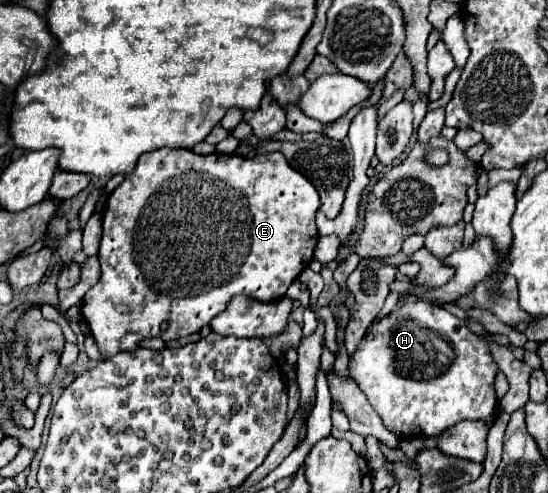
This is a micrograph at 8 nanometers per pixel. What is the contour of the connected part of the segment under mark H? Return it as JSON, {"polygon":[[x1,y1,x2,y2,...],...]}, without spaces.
{"polygon":[[410,298,400,310,394,310,390,316,380,320,380,324,372,324,370,330,374,330,374,334,368,334,360,342,354,358,350,360,350,378,366,394,372,408,382,418,384,426,398,438,438,436,440,430,454,426,462,418,494,422,498,406,494,378,498,374,498,364,494,362,488,344,496,342,510,348,508,336,476,334,464,320,452,316,446,308,414,298]]}

